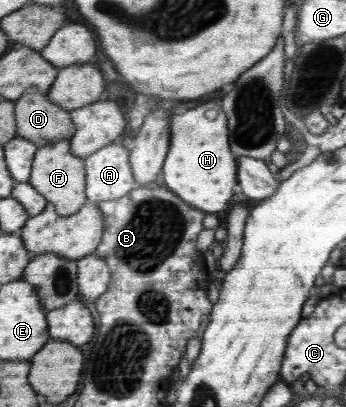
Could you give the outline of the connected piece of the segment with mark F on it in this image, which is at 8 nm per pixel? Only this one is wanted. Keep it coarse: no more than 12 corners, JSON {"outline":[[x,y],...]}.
{"outline":[[69,140],[40,147],[28,182],[60,216],[85,200]]}

